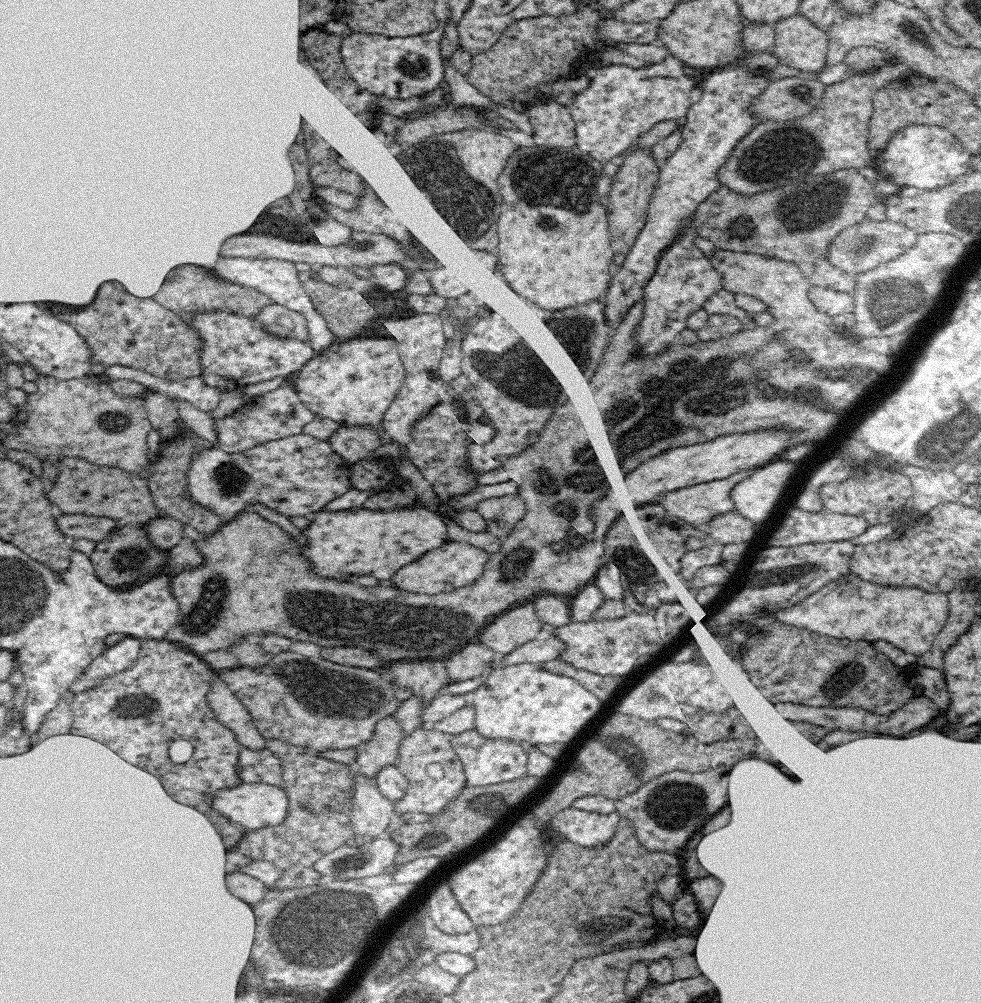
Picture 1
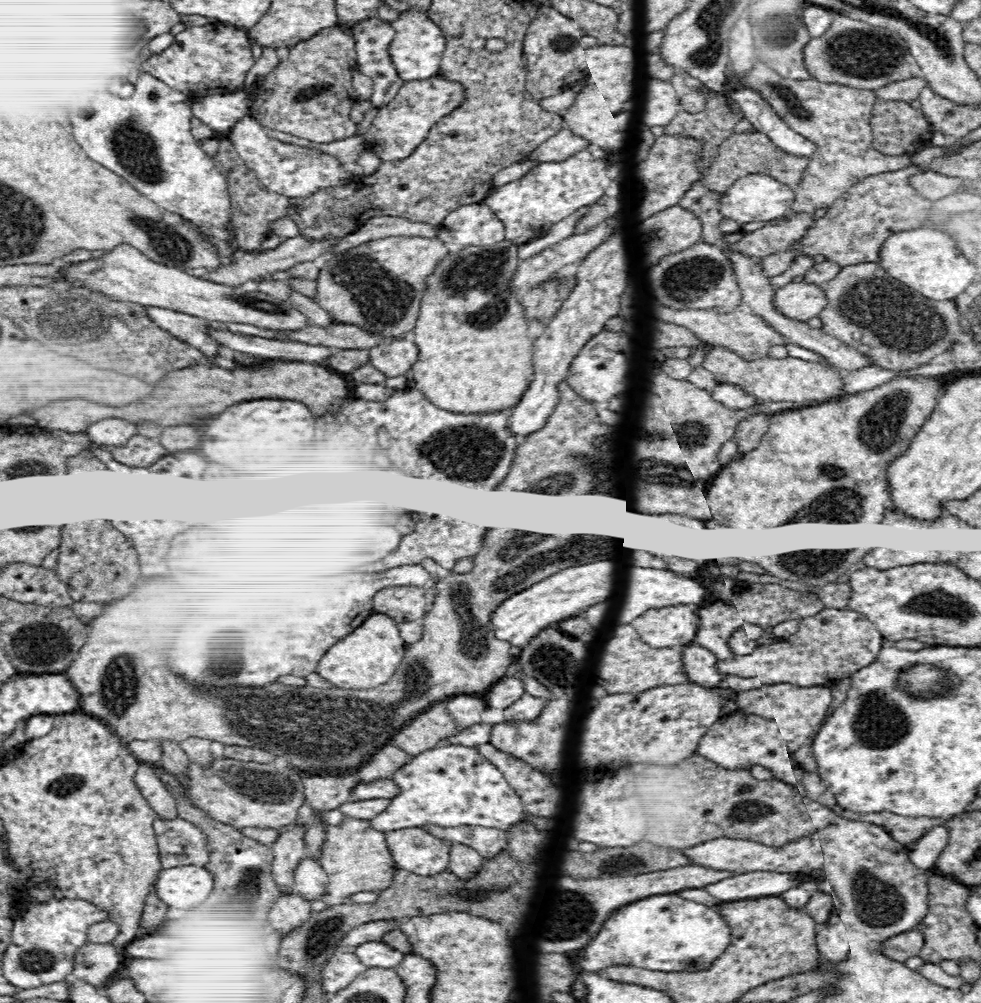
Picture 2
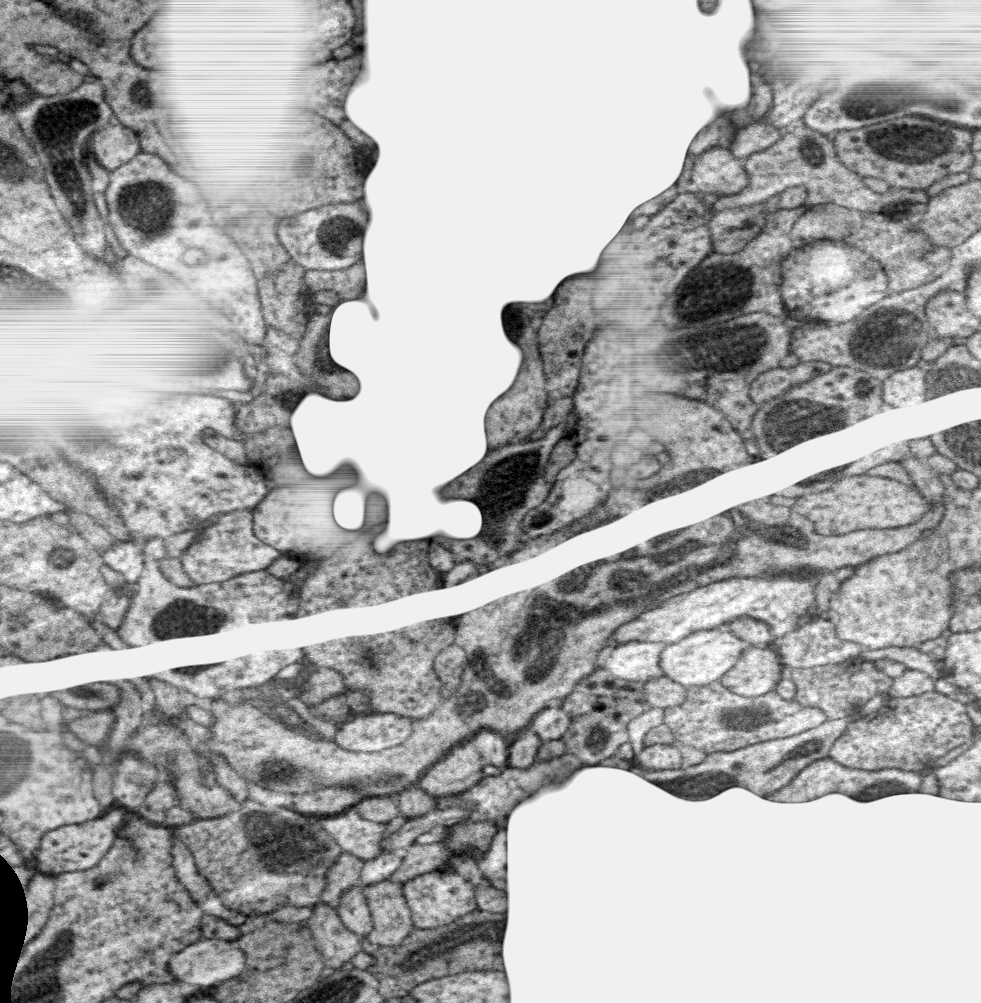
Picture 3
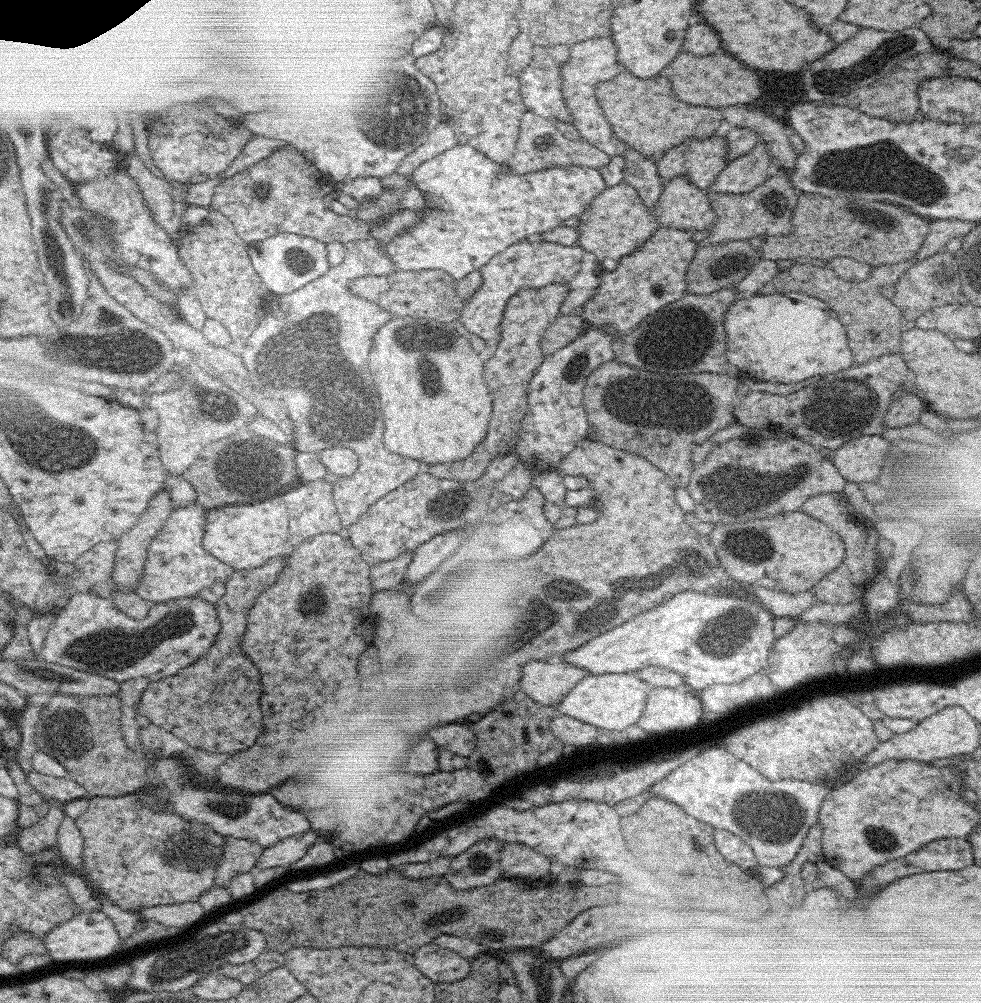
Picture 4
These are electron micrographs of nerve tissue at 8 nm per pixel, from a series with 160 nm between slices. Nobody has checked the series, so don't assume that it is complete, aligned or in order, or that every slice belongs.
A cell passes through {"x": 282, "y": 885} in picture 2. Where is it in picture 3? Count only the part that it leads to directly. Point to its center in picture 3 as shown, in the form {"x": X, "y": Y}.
{"x": 346, "y": 872}

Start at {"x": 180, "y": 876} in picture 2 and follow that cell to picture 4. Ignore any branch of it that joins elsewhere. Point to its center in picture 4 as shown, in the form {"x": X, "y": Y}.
{"x": 85, "y": 943}

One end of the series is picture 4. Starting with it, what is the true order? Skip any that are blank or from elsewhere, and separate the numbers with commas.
4, 3, 1, 2

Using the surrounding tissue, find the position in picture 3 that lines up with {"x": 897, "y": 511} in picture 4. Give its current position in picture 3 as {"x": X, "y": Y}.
{"x": 959, "y": 460}

